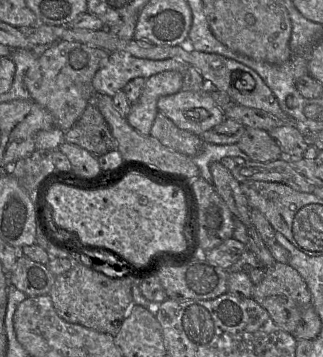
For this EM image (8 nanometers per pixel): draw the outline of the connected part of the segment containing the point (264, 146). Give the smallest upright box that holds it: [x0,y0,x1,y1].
[237,128,283,163]

